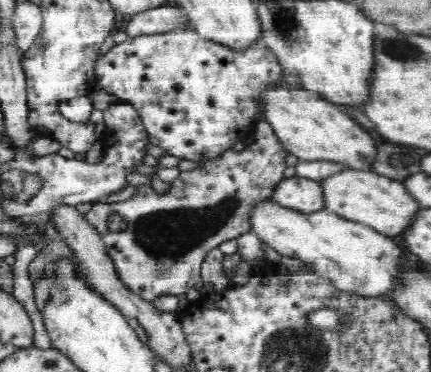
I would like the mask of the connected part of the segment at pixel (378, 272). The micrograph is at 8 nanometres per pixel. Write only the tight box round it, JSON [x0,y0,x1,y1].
[248,200,405,298]

